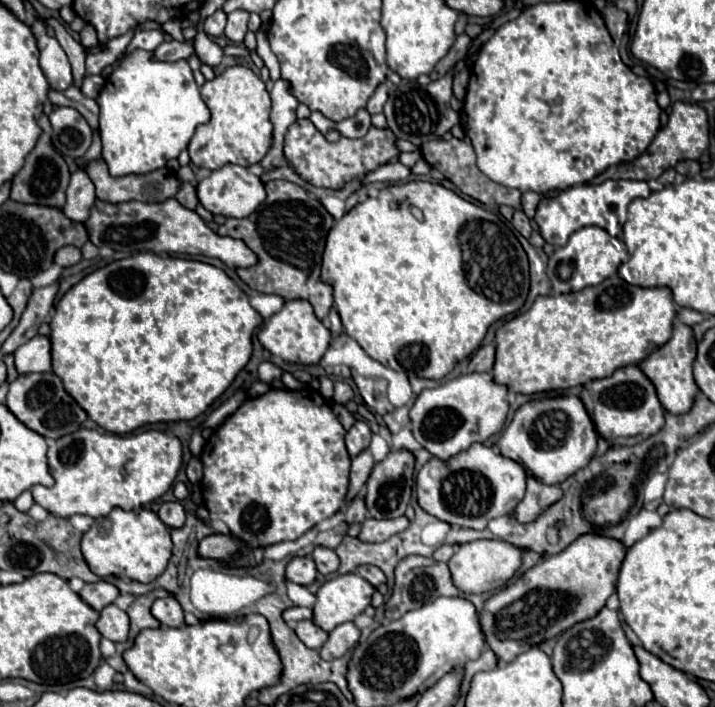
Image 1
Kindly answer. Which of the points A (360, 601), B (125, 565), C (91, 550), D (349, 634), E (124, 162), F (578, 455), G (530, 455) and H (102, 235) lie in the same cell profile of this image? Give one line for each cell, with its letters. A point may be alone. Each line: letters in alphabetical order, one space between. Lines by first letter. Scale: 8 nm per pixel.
A
B C
D
E
F G
H

